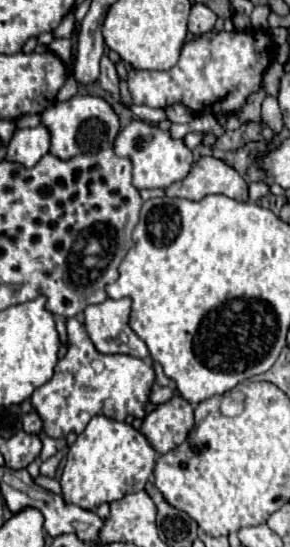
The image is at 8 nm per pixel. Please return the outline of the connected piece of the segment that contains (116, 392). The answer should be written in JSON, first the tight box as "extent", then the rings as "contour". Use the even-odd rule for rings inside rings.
{"extent":[31,318,155,438],"contour":[[[77,318],[67,320],[67,354],[57,362],[53,378],[31,396],[31,404],[43,420],[43,430],[51,438],[65,438],[69,432],[81,434],[93,416],[107,416],[123,422],[127,414],[145,418],[155,372],[145,360],[125,354],[99,354]]]}

